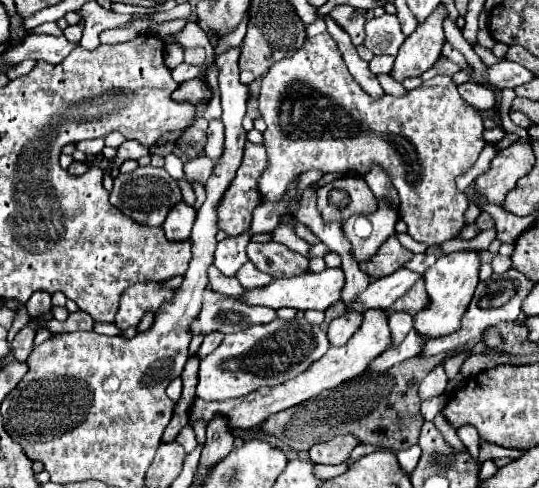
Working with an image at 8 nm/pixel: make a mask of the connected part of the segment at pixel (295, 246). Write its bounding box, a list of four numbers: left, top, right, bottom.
[272,224,310,258]

